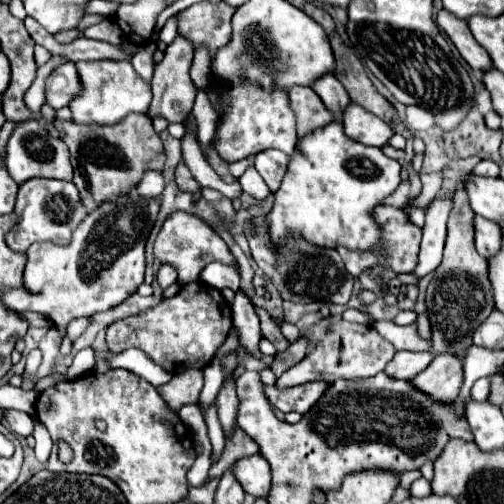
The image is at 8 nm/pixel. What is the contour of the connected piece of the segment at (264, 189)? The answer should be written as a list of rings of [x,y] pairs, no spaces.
[[[248,167],[238,181],[242,185],[242,191],[252,195],[254,199],[266,199],[270,195],[268,185],[262,181],[262,177],[258,175],[258,171],[254,167]]]

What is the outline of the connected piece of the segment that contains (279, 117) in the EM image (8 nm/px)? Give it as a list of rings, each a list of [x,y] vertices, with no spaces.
[[[222,85],[222,89],[230,95],[230,109],[222,117],[216,141],[216,151],[222,159],[232,163],[266,149],[280,149],[286,155],[294,153],[298,143],[296,121],[292,109],[288,107],[288,97],[284,91],[262,91],[252,85]]]

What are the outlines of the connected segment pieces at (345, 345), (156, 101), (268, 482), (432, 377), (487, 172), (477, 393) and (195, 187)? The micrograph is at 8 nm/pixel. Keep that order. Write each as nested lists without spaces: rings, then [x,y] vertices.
[[[338,321],[332,325],[332,329],[326,333],[324,339],[318,341],[316,349],[306,355],[300,363],[290,367],[282,377],[276,379],[278,389],[296,387],[310,381],[336,381],[336,379],[362,379],[372,377],[380,371],[384,371],[386,363],[394,357],[394,345],[386,341],[374,327]]]
[[[178,35],[166,49],[164,59],[154,67],[154,77],[152,77],[152,105],[150,105],[150,117],[154,115],[162,115],[166,117],[170,123],[184,123],[184,119],[190,115],[192,103],[196,99],[196,85],[190,79],[190,65],[192,65],[192,55],[194,55],[194,47],[192,43]]]
[[[262,455],[238,459],[234,465],[234,473],[236,473],[236,479],[244,485],[246,493],[268,499],[272,489],[272,473],[270,473],[268,461],[264,461]]]
[[[440,353],[434,361],[412,379],[412,385],[424,389],[424,393],[432,393],[436,401],[454,401],[460,393],[464,381],[462,361],[452,353]]]
[[[480,161],[470,171],[470,177],[498,177],[498,165],[494,161]]]
[[[482,377],[482,379],[478,379],[478,381],[474,383],[470,397],[472,397],[474,401],[486,401],[486,399],[488,399],[488,393],[490,393],[490,379],[488,379],[488,377]]]
[[[180,161],[178,167],[176,167],[176,183],[178,183],[178,187],[180,187],[182,191],[186,191],[186,193],[198,193],[198,191],[202,191],[202,187],[200,187],[198,181],[192,177],[192,173],[190,173],[190,169],[186,167],[184,161]]]

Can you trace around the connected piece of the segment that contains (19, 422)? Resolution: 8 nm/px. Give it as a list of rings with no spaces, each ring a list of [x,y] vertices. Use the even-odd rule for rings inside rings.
[[[4,409],[4,417],[8,419],[8,425],[12,427],[12,433],[28,437],[34,431],[34,419],[28,413],[20,413],[14,409]]]

